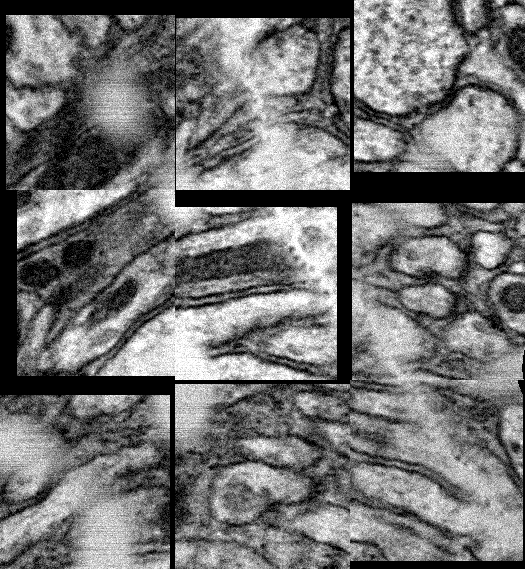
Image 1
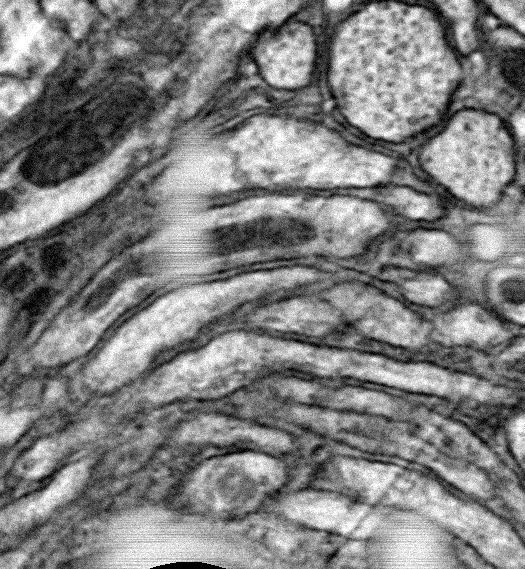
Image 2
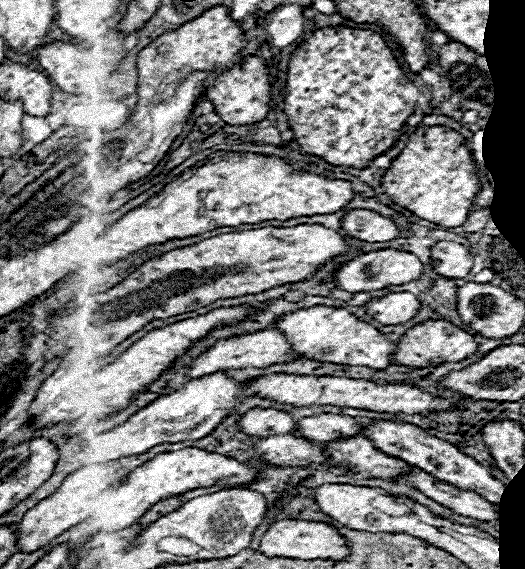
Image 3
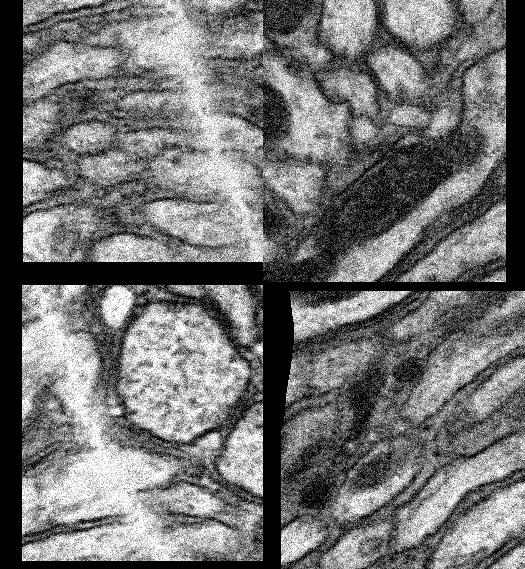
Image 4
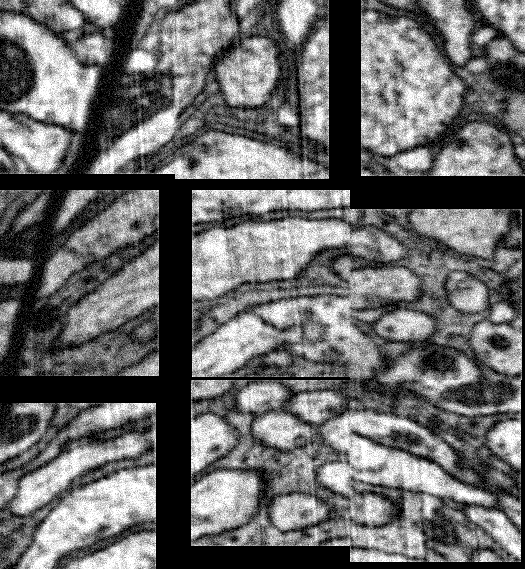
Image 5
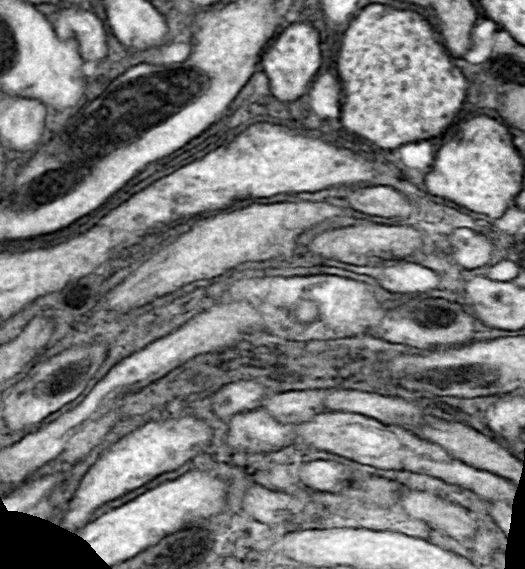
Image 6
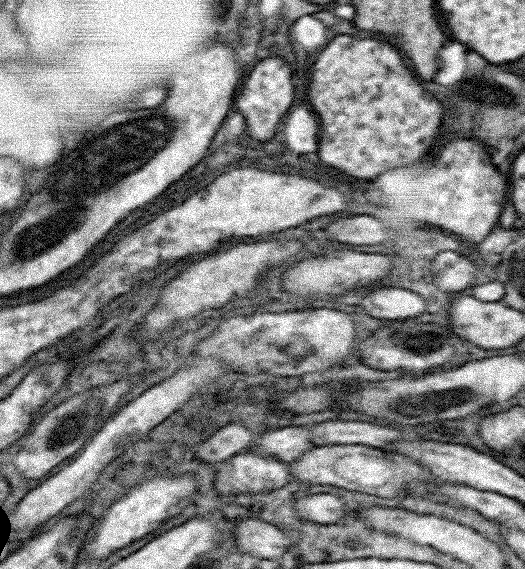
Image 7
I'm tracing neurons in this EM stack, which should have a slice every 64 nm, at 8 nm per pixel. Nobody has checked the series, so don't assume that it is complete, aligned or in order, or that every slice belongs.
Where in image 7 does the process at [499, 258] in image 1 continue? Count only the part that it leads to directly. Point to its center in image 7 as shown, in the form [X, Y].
[450, 272]

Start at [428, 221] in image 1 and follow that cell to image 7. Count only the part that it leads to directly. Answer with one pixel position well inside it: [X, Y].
[359, 230]

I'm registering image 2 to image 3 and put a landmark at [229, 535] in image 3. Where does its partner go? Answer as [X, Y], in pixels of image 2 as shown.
[237, 498]

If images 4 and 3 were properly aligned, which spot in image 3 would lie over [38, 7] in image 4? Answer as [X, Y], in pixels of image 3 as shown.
[198, 293]

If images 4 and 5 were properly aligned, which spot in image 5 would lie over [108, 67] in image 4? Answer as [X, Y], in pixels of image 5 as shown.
[298, 344]

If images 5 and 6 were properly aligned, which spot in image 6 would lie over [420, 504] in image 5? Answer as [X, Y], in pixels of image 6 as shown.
[423, 486]

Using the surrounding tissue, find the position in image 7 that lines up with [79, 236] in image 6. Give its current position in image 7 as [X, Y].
[67, 289]

